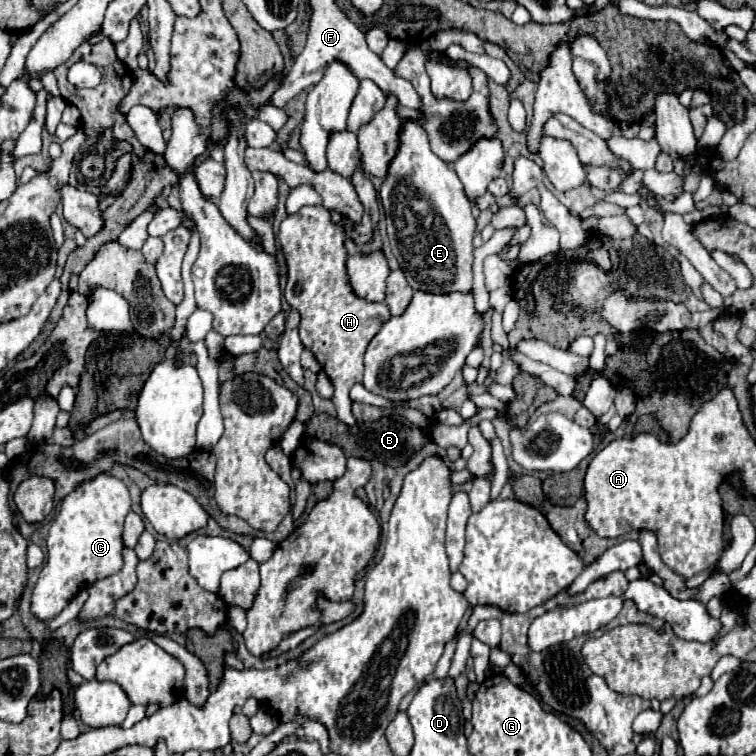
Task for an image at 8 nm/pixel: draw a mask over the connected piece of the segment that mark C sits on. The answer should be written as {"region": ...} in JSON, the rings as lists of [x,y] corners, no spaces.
{"region":[[[100,474],[100,478],[84,482],[84,486],[78,486],[72,494],[68,494],[68,498],[62,500],[60,512],[48,534],[48,562],[40,570],[30,602],[34,618],[50,622],[80,590],[122,568],[122,526],[128,512],[128,488],[122,480],[110,474]]]}

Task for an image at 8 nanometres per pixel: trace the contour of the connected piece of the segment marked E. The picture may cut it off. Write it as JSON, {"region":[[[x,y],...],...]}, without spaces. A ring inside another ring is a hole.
{"region":[[[406,122],[402,128],[400,150],[382,184],[380,200],[386,210],[390,248],[408,284],[430,294],[468,294],[472,290],[472,236],[476,230],[470,200],[464,196],[456,172],[432,154],[428,136],[416,122]],[[402,204],[418,206],[408,214],[402,212]]]}

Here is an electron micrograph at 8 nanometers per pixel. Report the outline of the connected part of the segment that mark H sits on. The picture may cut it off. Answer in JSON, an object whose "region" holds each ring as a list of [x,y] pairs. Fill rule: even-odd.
{"region":[[[304,206],[296,214],[288,216],[280,224],[277,238],[282,246],[282,254],[286,258],[286,266],[288,266],[288,282],[284,288],[284,298],[290,304],[290,308],[300,312],[300,326],[298,326],[300,340],[302,340],[304,348],[312,350],[312,354],[320,362],[322,370],[328,374],[328,378],[334,384],[332,402],[338,410],[338,420],[344,422],[346,426],[354,426],[356,420],[352,416],[352,400],[348,396],[348,390],[352,388],[352,384],[362,382],[362,370],[364,370],[362,358],[364,358],[366,346],[380,332],[380,326],[390,320],[390,310],[384,302],[368,302],[368,300],[354,294],[348,274],[346,274],[346,246],[344,246],[344,242],[348,236],[344,232],[342,224],[334,222],[330,212],[324,210],[322,206]]]}

